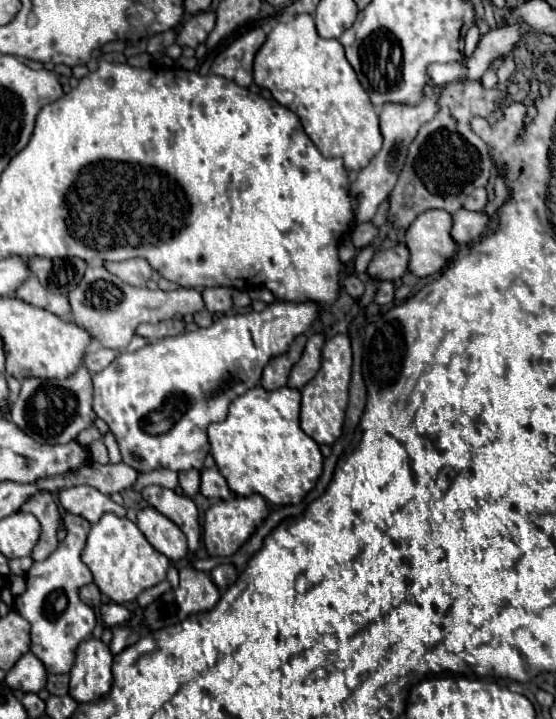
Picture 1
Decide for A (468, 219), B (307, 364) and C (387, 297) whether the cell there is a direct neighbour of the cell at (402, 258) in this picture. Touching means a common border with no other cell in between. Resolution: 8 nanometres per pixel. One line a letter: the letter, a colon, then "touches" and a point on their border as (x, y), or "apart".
A: apart
B: apart
C: touches (389, 280)

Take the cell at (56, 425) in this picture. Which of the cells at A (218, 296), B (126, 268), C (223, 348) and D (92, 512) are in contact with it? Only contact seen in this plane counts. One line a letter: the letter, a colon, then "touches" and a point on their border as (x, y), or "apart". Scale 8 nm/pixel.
A: apart
B: apart
C: touches (93, 397)
D: apart

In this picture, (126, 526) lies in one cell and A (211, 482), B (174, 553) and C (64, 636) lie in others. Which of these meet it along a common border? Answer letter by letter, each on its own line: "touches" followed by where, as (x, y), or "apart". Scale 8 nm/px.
A: apart
B: touches (152, 544)
C: touches (81, 554)

